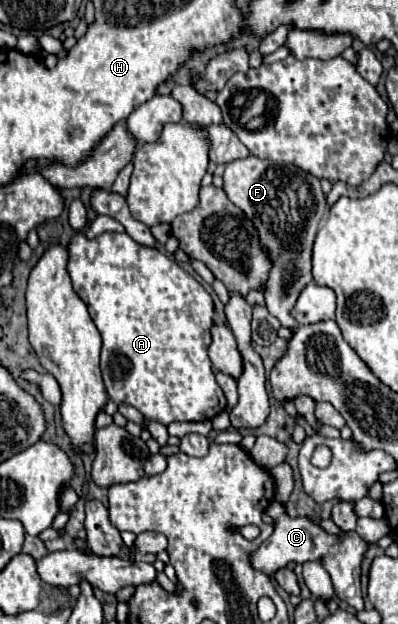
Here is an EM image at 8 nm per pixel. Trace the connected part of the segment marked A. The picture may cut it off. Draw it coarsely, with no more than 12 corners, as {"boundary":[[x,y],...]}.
{"boundary":[[125,231],[69,243],[117,405],[227,409],[213,301]]}

